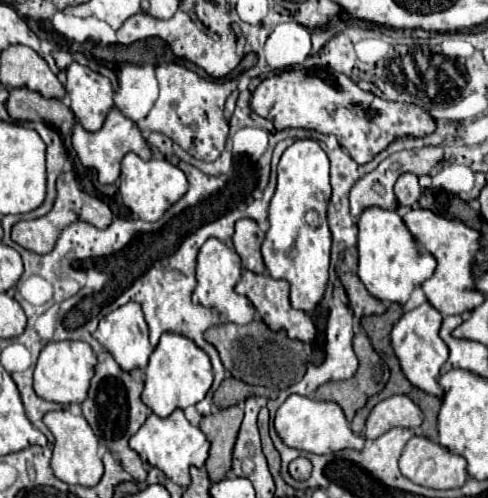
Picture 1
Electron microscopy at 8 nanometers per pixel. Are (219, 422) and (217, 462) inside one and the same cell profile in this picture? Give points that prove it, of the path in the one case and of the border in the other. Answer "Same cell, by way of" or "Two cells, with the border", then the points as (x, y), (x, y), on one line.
Same cell, by way of (218, 441)

